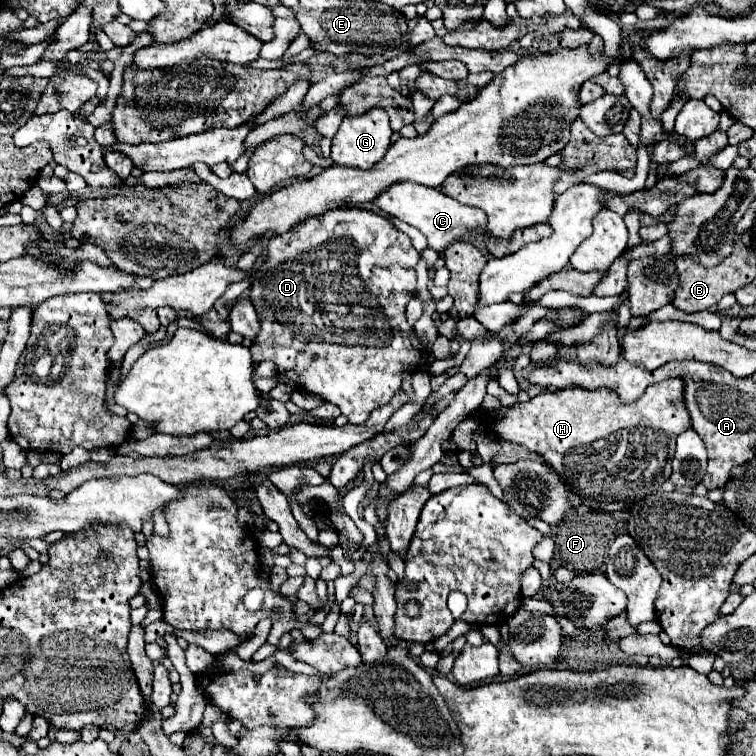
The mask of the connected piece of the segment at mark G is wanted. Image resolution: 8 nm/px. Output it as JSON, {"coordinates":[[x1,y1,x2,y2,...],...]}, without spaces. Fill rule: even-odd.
{"coordinates":[[371,109,369,113,347,117,347,119,343,119,337,135,333,137,331,159,335,165,341,165,341,167,369,169,377,161,381,161,383,155,387,153,387,149,391,145,391,133,393,133,393,129,389,125,389,117,387,117,387,113,383,113,383,109]]}

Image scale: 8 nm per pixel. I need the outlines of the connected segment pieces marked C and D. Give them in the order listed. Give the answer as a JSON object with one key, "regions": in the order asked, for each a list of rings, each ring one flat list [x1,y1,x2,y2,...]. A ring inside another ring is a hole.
{"regions":[[[401,181,399,185,389,187,375,199,375,203,387,215,393,215,393,217,417,227,427,237,427,245,431,249,435,249,437,253,443,253,449,245,463,239,467,233,475,235,477,229,483,229,487,225,487,215,483,213,483,209,463,205,433,187,423,187,423,185,411,183,411,181]],[[341,207,341,209,331,209,323,215,315,215,315,217,307,217,305,221,297,223,295,227,291,227,287,233,281,233,281,235,275,235,269,245,267,245,267,255,265,255,265,263,261,265,261,273,259,277,253,279,251,283,251,293,249,293,249,299,259,315,259,321,261,321,261,331,259,335,255,337,253,345,249,347,251,349,251,355,253,355,253,361,259,363,259,361,273,361,275,363,275,371,277,371,277,377,281,381,289,381,293,383,297,389,303,389,303,391,309,391,309,393,317,393,321,395,325,401,333,403,339,407,341,415,345,415,349,419,349,423,353,425,363,425,363,421,367,421,367,417,371,415,373,409,379,409,383,405,387,405,391,401,391,397,395,395,395,391,401,387,401,381,403,381,403,375,407,371,413,371,415,367,421,369,423,365,423,357,425,357,425,349,421,347,419,343,419,337,415,335,413,327,407,323,405,319,405,305,409,303,409,299,415,295,415,267,419,263,419,253,417,249,413,247,411,239,401,233,399,229,395,229,391,225,389,219,373,213,373,211,363,211,363,209,355,209,355,207],[309,255,311,263,295,263,299,257,305,257]]]}

